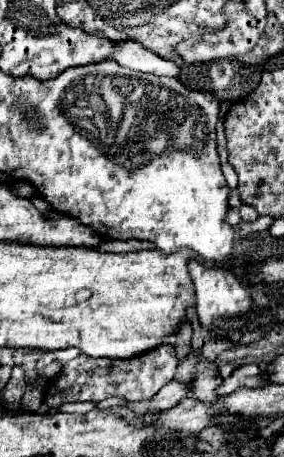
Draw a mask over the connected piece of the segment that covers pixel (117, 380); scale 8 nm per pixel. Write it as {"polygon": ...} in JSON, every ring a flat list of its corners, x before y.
{"polygon":[[162,344,150,354,142,354,142,358,132,358,130,362,110,360,110,358,90,358,86,354,78,354,74,360,66,362,62,372,44,386,44,404,46,406,62,406,66,402,80,400,104,400,108,396,122,396,126,400,150,400,164,384,174,380,176,374,176,354,170,344]]}

